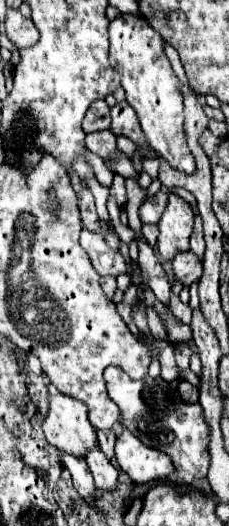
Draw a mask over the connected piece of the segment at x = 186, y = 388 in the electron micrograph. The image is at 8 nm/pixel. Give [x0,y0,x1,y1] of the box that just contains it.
[179,381,199,403]

